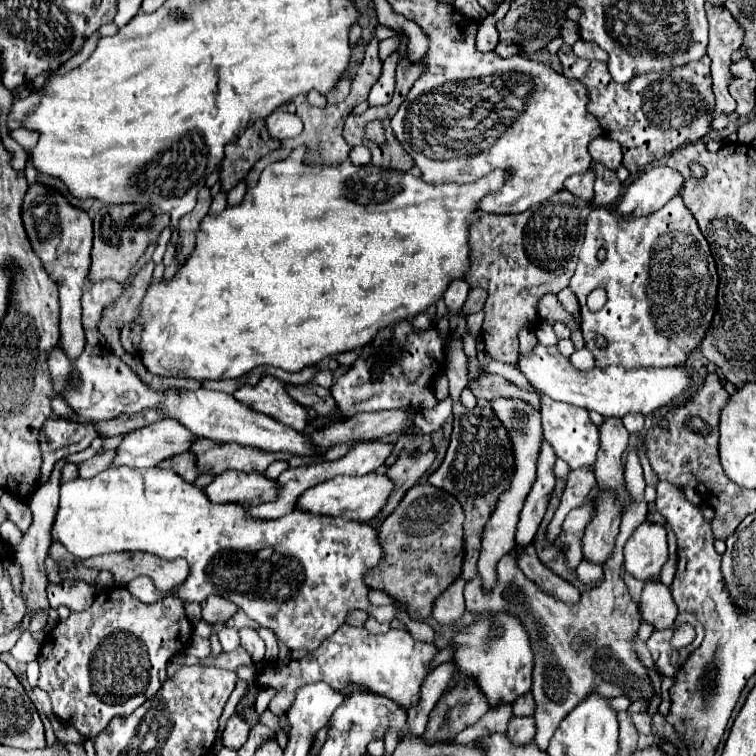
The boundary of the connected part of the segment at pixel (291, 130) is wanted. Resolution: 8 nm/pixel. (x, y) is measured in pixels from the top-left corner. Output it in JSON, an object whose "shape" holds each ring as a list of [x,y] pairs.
{"shape":[[[276,109],[268,119],[266,119],[266,127],[268,127],[268,133],[282,141],[282,139],[290,139],[290,137],[296,137],[300,131],[302,131],[302,121],[298,115],[292,115],[284,109]]]}

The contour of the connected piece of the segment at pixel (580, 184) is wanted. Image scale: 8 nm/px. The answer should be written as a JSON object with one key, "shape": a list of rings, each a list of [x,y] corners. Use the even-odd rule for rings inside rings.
{"shape":[[[588,169],[582,175],[568,177],[568,181],[564,181],[564,189],[570,191],[574,197],[580,197],[584,201],[592,201],[592,197],[594,197],[592,183],[594,183],[594,171]]]}

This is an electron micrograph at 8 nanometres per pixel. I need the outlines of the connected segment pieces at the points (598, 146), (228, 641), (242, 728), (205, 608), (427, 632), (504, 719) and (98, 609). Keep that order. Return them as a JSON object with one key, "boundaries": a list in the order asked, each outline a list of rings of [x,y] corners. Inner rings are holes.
{"boundaries":[[[[600,135],[590,143],[590,155],[594,163],[602,163],[610,169],[618,169],[622,165],[622,149],[616,141]]],[[[222,627],[218,631],[218,639],[220,639],[220,645],[224,651],[232,651],[236,647],[240,647],[240,637],[238,637],[238,631],[232,629],[232,627]]],[[[232,715],[226,723],[226,729],[224,729],[224,735],[222,735],[222,745],[238,751],[246,743],[248,731],[250,731],[248,723],[244,723],[238,715]]],[[[208,597],[202,603],[202,619],[210,625],[226,623],[236,611],[236,605],[232,605],[232,601],[224,601],[224,597]]],[[[408,621],[406,623],[406,629],[410,631],[410,635],[418,641],[424,641],[424,643],[432,643],[434,639],[434,629],[426,623],[418,623],[418,621]]],[[[504,705],[498,711],[488,711],[478,723],[474,723],[472,727],[466,727],[462,733],[458,733],[456,741],[458,743],[470,743],[474,739],[486,737],[488,733],[490,735],[492,733],[506,733],[510,719],[512,719],[512,707],[510,705]]],[[[102,589],[92,607],[86,611],[72,611],[68,619],[52,629],[48,643],[38,655],[40,677],[38,687],[50,695],[52,713],[70,723],[84,739],[94,739],[116,715],[130,715],[136,707],[148,701],[166,677],[168,661],[180,653],[192,635],[192,625],[186,619],[184,603],[178,597],[166,597],[154,605],[140,603],[128,589]]]]}

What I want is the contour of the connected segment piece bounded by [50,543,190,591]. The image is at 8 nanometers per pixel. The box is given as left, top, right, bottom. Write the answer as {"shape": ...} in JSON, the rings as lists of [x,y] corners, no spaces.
{"shape":[[[52,543],[52,547],[50,547],[50,557],[56,559],[56,561],[74,561],[74,563],[84,565],[84,567],[108,569],[114,575],[116,581],[126,581],[126,583],[130,583],[132,579],[136,579],[140,575],[148,575],[160,591],[170,591],[172,587],[184,583],[186,577],[188,577],[188,571],[190,571],[190,567],[184,559],[168,561],[168,559],[162,559],[162,557],[156,557],[156,555],[150,555],[150,553],[112,553],[112,555],[104,555],[104,557],[92,557],[88,561],[76,561],[70,553],[64,553],[64,549],[60,549],[60,545],[56,545],[56,543]]]}

